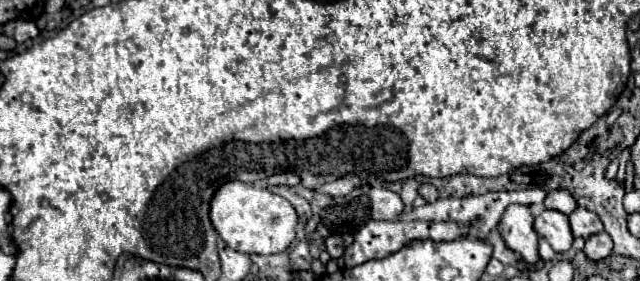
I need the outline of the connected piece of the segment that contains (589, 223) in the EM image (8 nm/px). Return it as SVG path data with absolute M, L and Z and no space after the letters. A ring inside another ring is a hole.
M577 207L571 215L569 215L569 223L571 223L571 233L573 237L591 237L595 233L599 233L603 229L603 223L599 221L599 217L593 211L581 209Z

